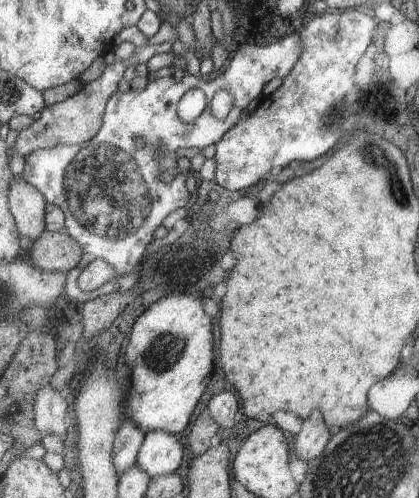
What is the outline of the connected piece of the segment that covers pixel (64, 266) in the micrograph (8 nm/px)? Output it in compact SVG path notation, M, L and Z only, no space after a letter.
M47 232L33 248L33 264L47 272L69 274L83 256L85 248L69 232Z

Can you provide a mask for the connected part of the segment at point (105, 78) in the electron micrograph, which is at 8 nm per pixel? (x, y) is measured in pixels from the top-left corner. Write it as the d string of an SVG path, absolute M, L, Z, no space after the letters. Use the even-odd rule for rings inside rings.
M115 60L111 66L105 68L101 78L87 84L77 96L45 108L41 118L31 128L27 128L17 136L13 150L19 152L23 158L29 158L33 152L39 150L53 150L55 146L81 146L85 142L91 142L103 126L103 112L111 102L111 98L117 94L117 84L123 80L127 68L129 68L129 60Z

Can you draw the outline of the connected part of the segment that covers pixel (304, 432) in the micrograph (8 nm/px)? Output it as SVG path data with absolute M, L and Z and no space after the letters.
M315 410L311 418L301 420L301 432L295 436L295 452L307 464L309 460L323 454L331 440L329 426L323 420L323 414Z

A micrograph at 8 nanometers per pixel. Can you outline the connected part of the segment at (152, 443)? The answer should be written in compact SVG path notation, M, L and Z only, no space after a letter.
M151 432L147 434L143 448L137 456L137 466L145 470L145 474L153 480L159 476L177 474L179 466L183 464L183 444L179 436L169 436L165 432Z

